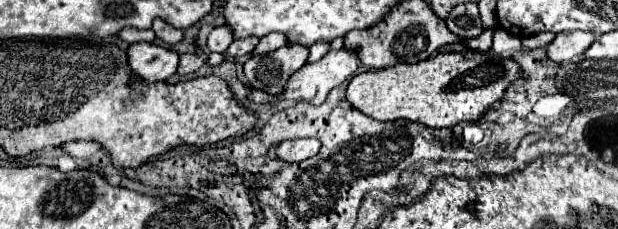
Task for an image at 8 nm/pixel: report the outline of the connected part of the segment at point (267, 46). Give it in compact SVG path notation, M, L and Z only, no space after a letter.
M274 32L274 34L260 38L258 46L254 48L254 54L268 54L280 46L286 46L286 44L288 44L288 38L284 38L284 34L280 34L280 32Z

